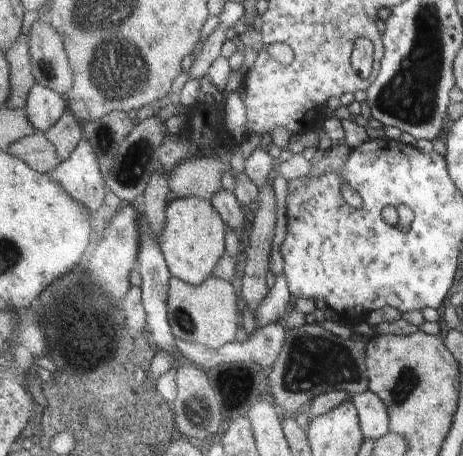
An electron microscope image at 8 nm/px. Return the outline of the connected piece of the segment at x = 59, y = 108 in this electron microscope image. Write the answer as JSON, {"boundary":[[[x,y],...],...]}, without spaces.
{"boundary":[[[36,82],[29,91],[26,109],[34,129],[46,133],[68,111],[68,101],[56,89]]]}

